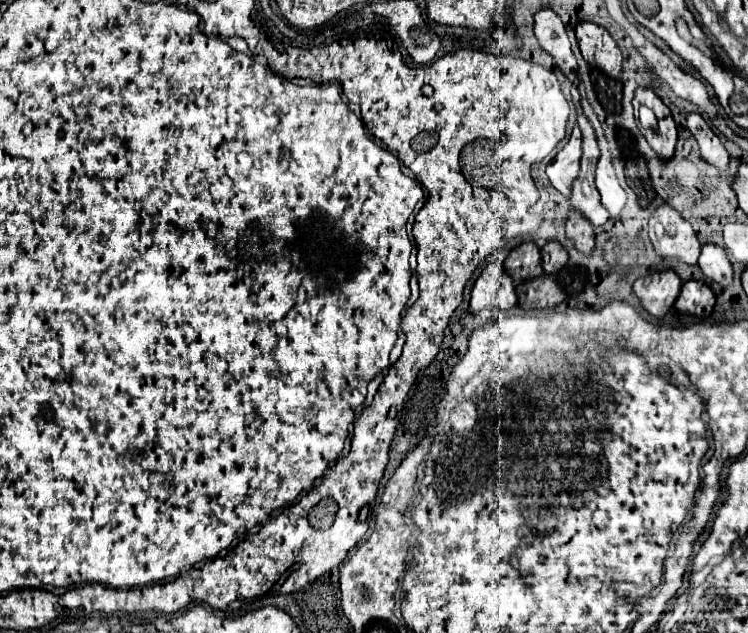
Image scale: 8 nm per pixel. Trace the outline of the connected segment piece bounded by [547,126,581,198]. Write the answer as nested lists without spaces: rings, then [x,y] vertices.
[[[575,126],[569,142],[557,156],[547,164],[547,176],[553,188],[557,188],[567,198],[571,196],[571,184],[579,174],[579,158],[581,158],[581,130]]]

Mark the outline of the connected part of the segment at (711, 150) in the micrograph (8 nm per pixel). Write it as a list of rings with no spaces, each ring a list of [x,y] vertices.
[[[697,112],[687,114],[687,128],[695,136],[695,140],[699,142],[701,158],[705,162],[717,166],[719,170],[727,170],[729,168],[729,154],[723,148],[721,140],[715,136],[715,132],[709,128],[709,124],[703,120],[703,116]]]

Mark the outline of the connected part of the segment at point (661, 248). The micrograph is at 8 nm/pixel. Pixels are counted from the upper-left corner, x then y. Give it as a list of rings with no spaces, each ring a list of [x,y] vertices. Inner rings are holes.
[[[659,206],[649,218],[649,238],[661,258],[679,258],[687,264],[697,264],[701,244],[695,230],[671,206]]]

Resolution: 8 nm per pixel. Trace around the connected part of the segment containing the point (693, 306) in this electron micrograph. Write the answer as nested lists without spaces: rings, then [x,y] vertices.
[[[691,280],[683,284],[681,296],[675,302],[679,314],[707,318],[715,306],[715,292],[703,280]]]

